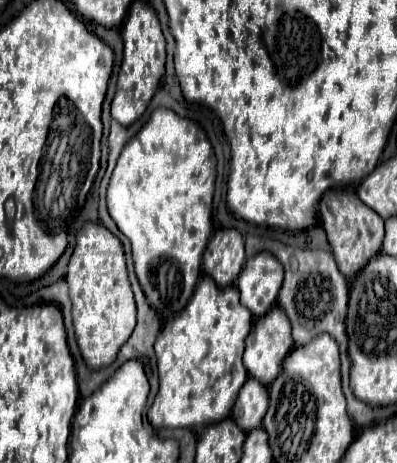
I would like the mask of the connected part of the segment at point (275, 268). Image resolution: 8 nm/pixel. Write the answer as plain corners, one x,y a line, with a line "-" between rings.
261,251
247,259
239,279
235,281
241,303
255,315
265,315
277,299
277,291
283,283
283,265
269,253

